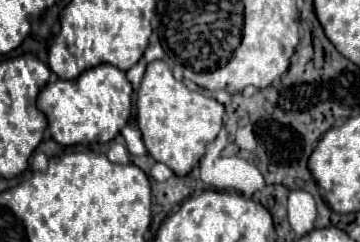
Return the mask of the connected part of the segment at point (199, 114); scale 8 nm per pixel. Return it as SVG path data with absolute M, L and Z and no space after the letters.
M154 61L146 67L140 91L138 91L138 129L142 133L148 153L168 165L174 175L188 175L206 153L206 145L212 143L222 129L224 105L216 99L190 91L182 81L176 81L172 69L164 61Z

